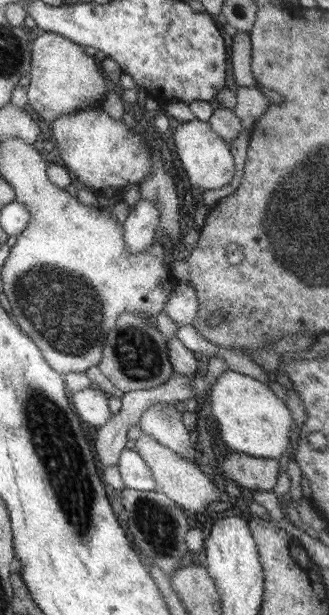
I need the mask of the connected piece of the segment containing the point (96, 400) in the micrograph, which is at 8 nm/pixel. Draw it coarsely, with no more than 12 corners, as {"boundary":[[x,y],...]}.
{"boundary":[[86,387],[69,394],[73,412],[86,427],[112,416],[102,390]]}

